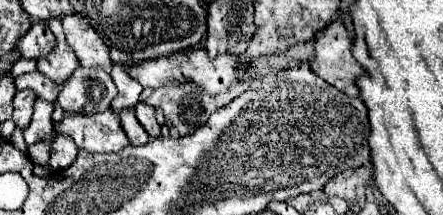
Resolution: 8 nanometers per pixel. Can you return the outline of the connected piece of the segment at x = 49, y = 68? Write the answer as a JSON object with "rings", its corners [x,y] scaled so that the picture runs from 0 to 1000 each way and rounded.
{"rings":[[[113,88],[108,126],[126,172],[126,233],[117,233],[108,260],[86,270],[86,326],[117,363],[126,391],[144,391],[149,363],[158,363],[158,344],[176,316],[176,270],[167,233],[158,233],[158,214],[149,205],[140,88]]]}

